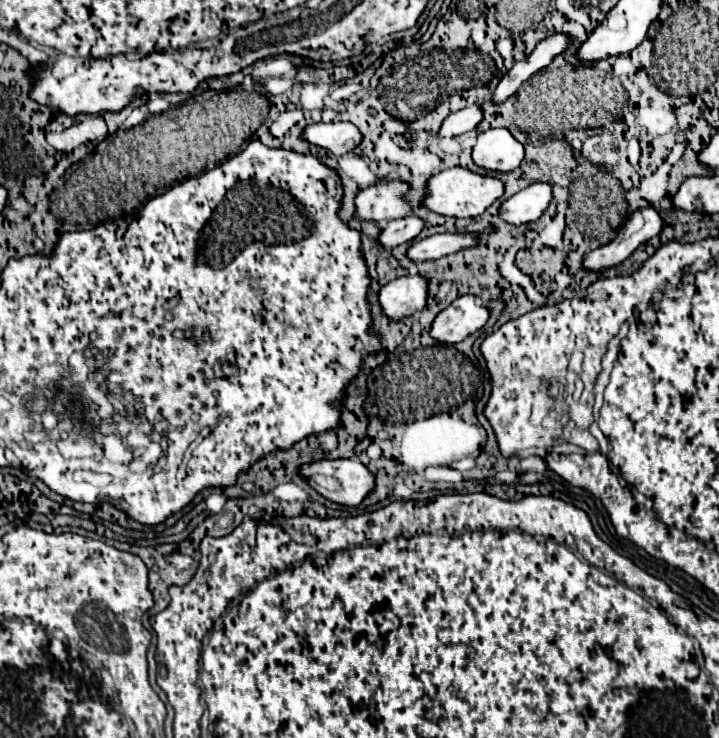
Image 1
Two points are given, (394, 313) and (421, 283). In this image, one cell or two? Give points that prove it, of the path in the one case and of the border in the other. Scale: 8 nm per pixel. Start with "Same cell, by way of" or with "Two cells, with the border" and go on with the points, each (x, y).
Same cell, by way of (403, 298)

